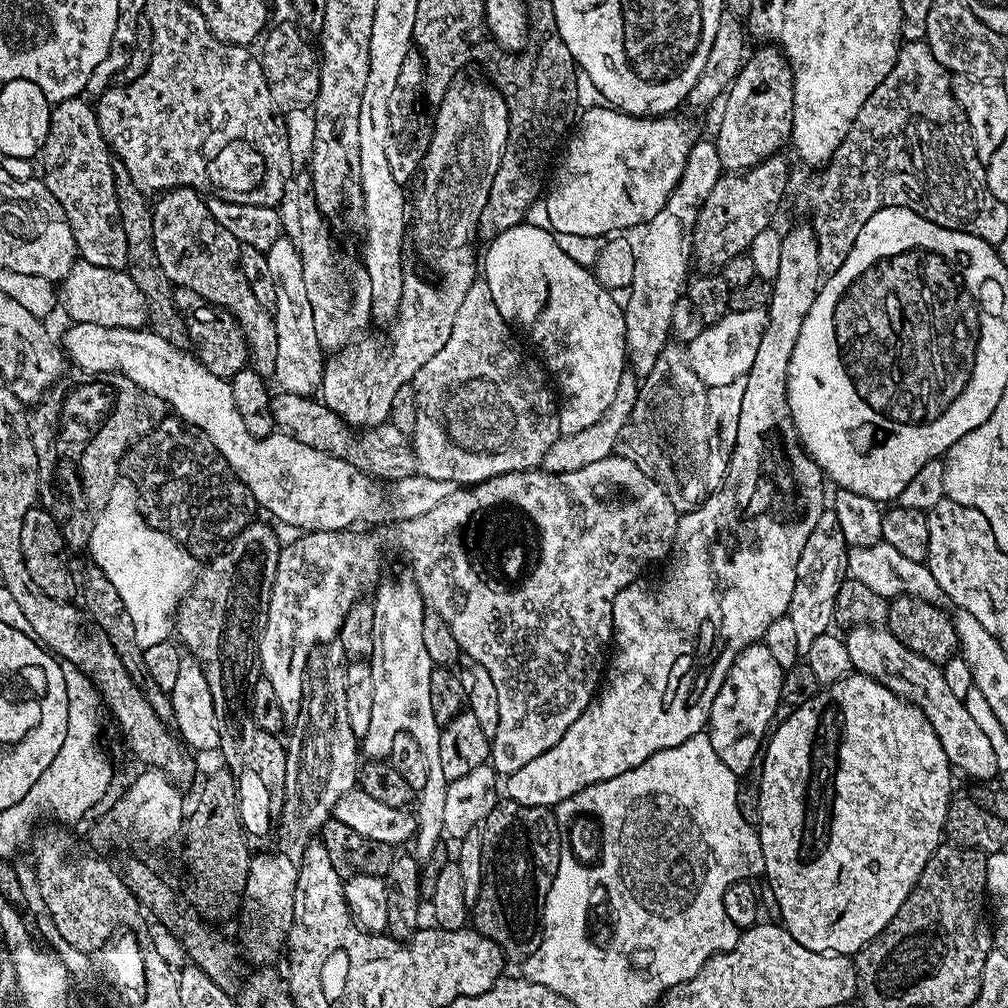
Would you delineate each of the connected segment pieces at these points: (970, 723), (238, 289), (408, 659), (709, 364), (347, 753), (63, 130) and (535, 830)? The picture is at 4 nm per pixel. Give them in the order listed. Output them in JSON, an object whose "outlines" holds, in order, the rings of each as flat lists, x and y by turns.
{"outlines":[[[867,624,849,628,844,645,846,650,850,650,850,662,859,675,874,678,926,714,930,726,934,726,934,734,938,734,938,742,942,742,942,750,946,750,948,763,957,773,965,772,980,780,976,782,991,781,988,779,998,771,998,765,990,738,986,738,982,726,970,718,970,710,966,710,963,699,950,690,941,665,922,658,922,654,914,654,910,646,902,646,902,642,898,642,898,638,894,638,894,634,884,626]],[[173,188,165,191,155,201,152,208,152,225,154,226,154,250,158,250,158,262,162,262,162,270,172,277,173,285,194,290,209,304,217,308,227,308,228,313,242,326,242,334,248,343,248,362,250,367,265,378,275,377,276,363,278,362,278,330,276,329,275,315,266,306,254,298,251,284,246,280,243,270,240,269,241,243,210,214,208,200,197,189]],[[404,574,397,580,385,579,374,592,376,601,371,601,374,610,374,650,370,657,373,672,374,702,371,703,370,728,362,739,363,755,373,761,380,762,391,757,394,738,405,732,418,742,422,754,426,758,426,786,418,796,420,812,418,811,418,831,414,837,415,855,421,861,430,858,436,843,445,835,444,819,446,818,446,790,450,781,442,774,442,761,438,759,438,742,442,725,434,718,434,709,430,707,430,674,434,667,430,654,426,650,426,642,422,642,422,622,426,615,426,601,411,575]],[[765,309,729,310,721,320,705,326,698,338,687,341,688,361,705,388,729,385,735,379,748,375,754,366,754,354,758,354,758,342,764,337,767,325,768,314]],[[338,640,319,644,307,658,307,668,300,688,298,718,292,722,292,732,286,738,286,778,282,785,282,811,278,816,278,820,284,823,285,830,292,836,308,838,319,833,332,816,338,798,342,798,344,792,352,791,358,784,356,762,360,759,360,742,350,729,345,699,349,663,347,652]],[[77,98,53,107,50,130,42,149,42,183,54,194,70,222,79,259,99,268,120,270,128,263,128,251,126,234,120,225,118,198,114,194,113,157,98,126,96,109,87,102]],[[504,798,492,807,478,833,481,838,483,876,477,904,470,908,471,927,493,940,509,961,527,961,540,945,544,903,554,887,554,874,558,874,558,866,562,863,560,823,556,821,556,813,551,807,524,806]]]}

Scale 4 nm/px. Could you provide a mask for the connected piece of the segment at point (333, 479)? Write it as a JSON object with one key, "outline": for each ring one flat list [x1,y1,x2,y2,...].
{"outline":[[73,323,72,328,68,328,64,332,64,340,62,339,62,348,66,353,67,359,72,360,77,369,85,374,100,374,96,372,112,372,111,374,119,374,125,376,137,384,144,392,151,393,152,396,162,398,162,402,167,404,169,409,179,419,186,424,193,424,198,430,202,430,210,438,210,442,214,442,214,446,218,446,218,450,222,454,222,458,226,458,226,462,234,470,234,474,240,481,244,483,250,490,250,494,256,499,257,505,261,509,264,508,273,516,273,521,281,520,284,524,289,524,292,528,300,528,296,530,303,530,307,532,316,531,342,531,344,529,351,529,353,526,380,526,384,523,383,520,388,516,388,496,384,493,385,485,381,483,375,476,369,476,366,472,361,472,360,469,355,468,350,462,339,460,330,452,323,452,322,450,314,450,314,446,306,446,302,442,298,442,293,436,287,436,285,432,279,430,273,431,272,435,266,437,264,440,259,440,254,434,250,434,250,430,246,430,246,422,242,422,242,414,238,414,238,406,234,406,234,390,231,383,225,377,218,374,210,374,210,370,206,370,206,366,196,359,191,351,183,348,175,348,170,346,170,342,166,342,166,338,162,338,154,330,137,330,134,328,107,328,106,326,98,326,97,324,77,324]]}

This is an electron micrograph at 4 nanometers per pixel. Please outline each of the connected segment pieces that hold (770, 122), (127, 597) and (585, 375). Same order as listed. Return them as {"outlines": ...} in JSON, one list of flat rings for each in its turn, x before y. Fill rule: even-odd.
{"outlines":[[[760,46,756,53,749,55,740,68,736,79,732,81,723,97,724,113,720,116,720,125,716,128,714,143,718,150,721,169,728,172,743,172,763,160,781,151,783,144,787,145,792,138,792,123,794,122,794,78,792,67,789,66,784,53,776,46]],[[120,486,114,494,110,494,110,502,104,515,96,519,92,536,88,539,87,551,92,552,91,561,95,567,100,568,106,578,110,578,110,586,118,590,118,598,122,598,122,606,126,606,126,614,130,614,130,622,134,622,134,638,140,648,146,649,173,635,176,610,188,597,188,591,198,579,198,560,189,552,185,552,184,547,172,537,152,528,144,519,137,497,130,492,128,496,127,491,129,492,127,487]],[[527,222,518,226,510,226,510,230,502,230,502,234,498,234,492,240,487,241,486,247,488,249,485,252,483,249,482,252,482,279,490,286,490,294,494,294,494,306,498,306,502,318,507,320,509,325,515,326,517,329,520,327,532,339,533,346,537,348,535,351,538,353,539,359,542,361,549,377,554,381,555,387,558,389,561,433,569,436,570,434,578,434,578,430,586,430,588,426,594,426,594,422,598,422,602,418,602,414,606,414,610,402,614,402,614,394,618,394,620,380,626,375,624,309,621,301,616,301,612,297,615,295,609,289,603,288,596,281,595,275,585,265,574,262,574,258,570,258,570,254,566,254,566,250,562,250,562,246,558,246,555,235,548,228,539,228]]]}

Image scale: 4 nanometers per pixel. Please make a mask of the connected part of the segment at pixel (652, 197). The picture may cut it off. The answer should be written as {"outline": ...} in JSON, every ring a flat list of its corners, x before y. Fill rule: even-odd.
{"outline":[[611,106,603,107,604,108,588,108,585,112,583,109,582,115,579,117,574,131,567,137,566,143,563,145,563,148,565,147,564,157,561,158,560,165,556,168,556,177,554,177,553,180,551,177,550,191,547,193,547,196,549,196,546,196,546,203,548,206,548,222,553,233,561,232,562,234,578,234,579,236,607,237,609,234,623,233,620,232,623,228,638,227,637,229,639,229,641,226,647,225,648,221,654,218,654,214,658,214,658,210,662,210,662,206,666,206,666,202,670,198,670,194,678,186,678,182,684,173,684,167,688,161,690,150,698,139,698,133,696,133,695,130,692,129,691,126,684,120,632,116,628,112,617,110]]}

